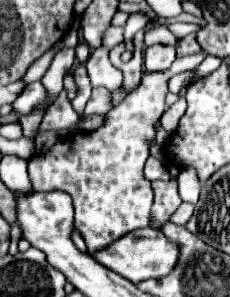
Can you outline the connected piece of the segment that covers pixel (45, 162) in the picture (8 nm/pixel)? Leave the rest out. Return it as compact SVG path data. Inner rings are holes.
M206 53L180 57L164 73L148 73L140 87L132 91L120 105L110 109L104 117L104 125L94 131L76 131L44 155L32 155L28 159L28 175L34 191L64 191L74 203L74 229L84 237L88 251L102 249L120 239L128 231L148 227L152 189L144 179L144 163L148 159L148 141L156 137L154 123L160 121L168 93L166 81L180 73L194 69ZM144 121L152 123L152 129L144 129Z

